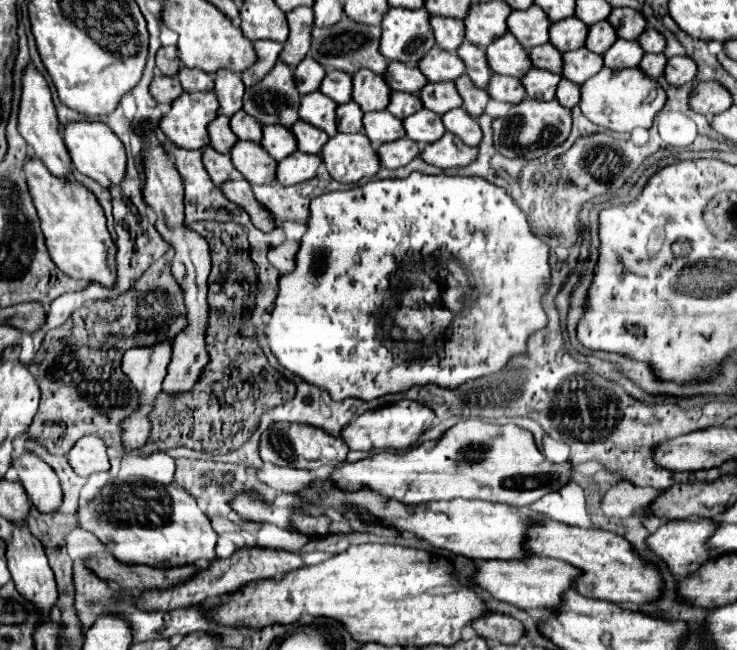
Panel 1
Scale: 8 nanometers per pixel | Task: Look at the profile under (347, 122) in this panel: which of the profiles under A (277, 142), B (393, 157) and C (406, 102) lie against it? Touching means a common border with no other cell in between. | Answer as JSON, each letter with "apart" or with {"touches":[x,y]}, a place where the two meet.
{"A":"apart","B":"apart","C":"apart"}

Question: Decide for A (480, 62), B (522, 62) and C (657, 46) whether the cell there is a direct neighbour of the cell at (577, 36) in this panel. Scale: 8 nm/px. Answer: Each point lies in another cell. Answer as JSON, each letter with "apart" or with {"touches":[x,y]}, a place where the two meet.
{"A":"apart","B":"apart","C":"apart"}

